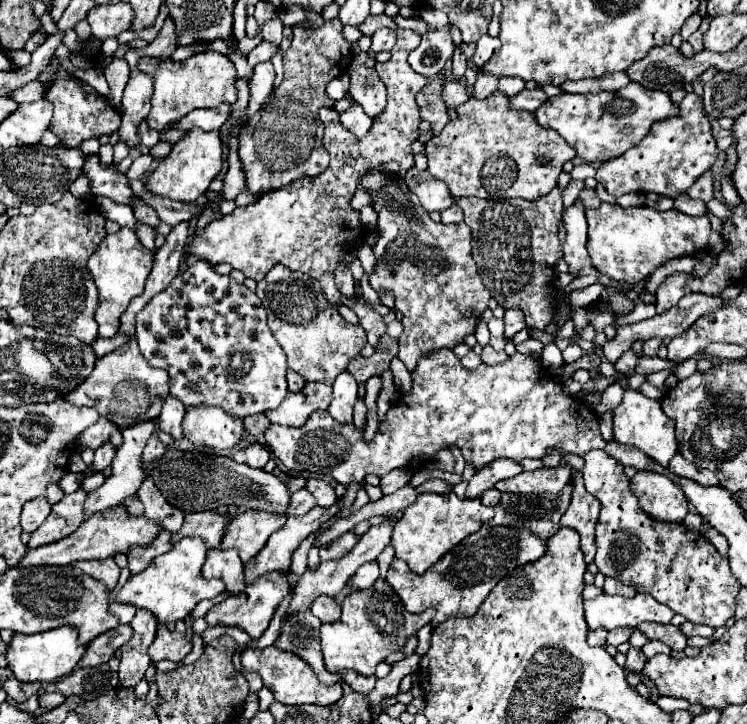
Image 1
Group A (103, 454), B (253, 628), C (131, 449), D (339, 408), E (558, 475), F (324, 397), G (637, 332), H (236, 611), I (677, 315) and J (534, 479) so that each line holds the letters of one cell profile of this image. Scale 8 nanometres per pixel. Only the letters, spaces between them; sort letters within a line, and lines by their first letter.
A
B H
C
D
E J
F
G I

